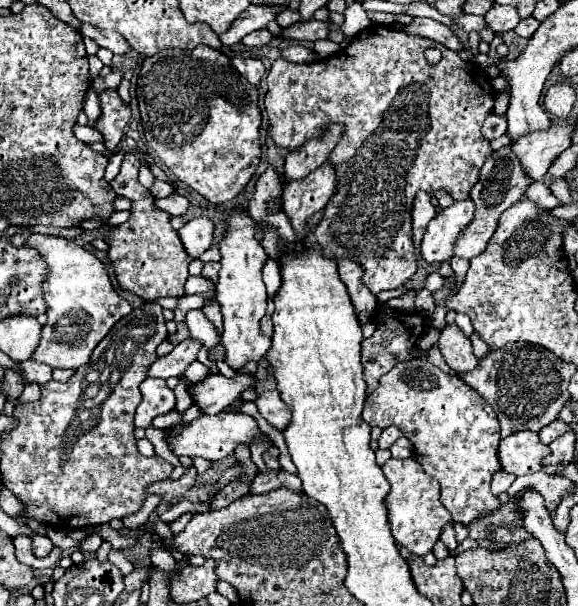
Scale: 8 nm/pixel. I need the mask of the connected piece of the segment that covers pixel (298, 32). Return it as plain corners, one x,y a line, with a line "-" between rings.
306,21
306,23
294,23
292,27
286,27
280,37
284,39
298,39
298,41
318,41
328,39
332,21

